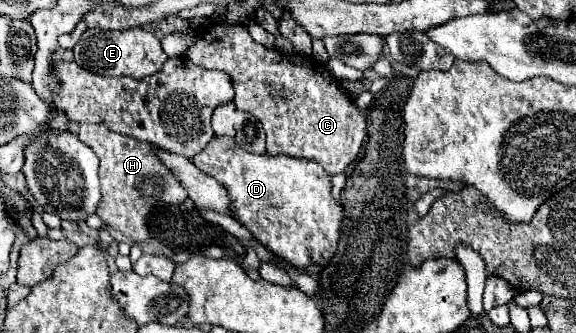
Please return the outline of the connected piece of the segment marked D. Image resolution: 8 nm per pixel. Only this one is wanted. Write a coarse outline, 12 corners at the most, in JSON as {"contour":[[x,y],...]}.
{"contour":[[214,137],[192,161],[296,267],[334,257],[344,209],[314,161]]}

